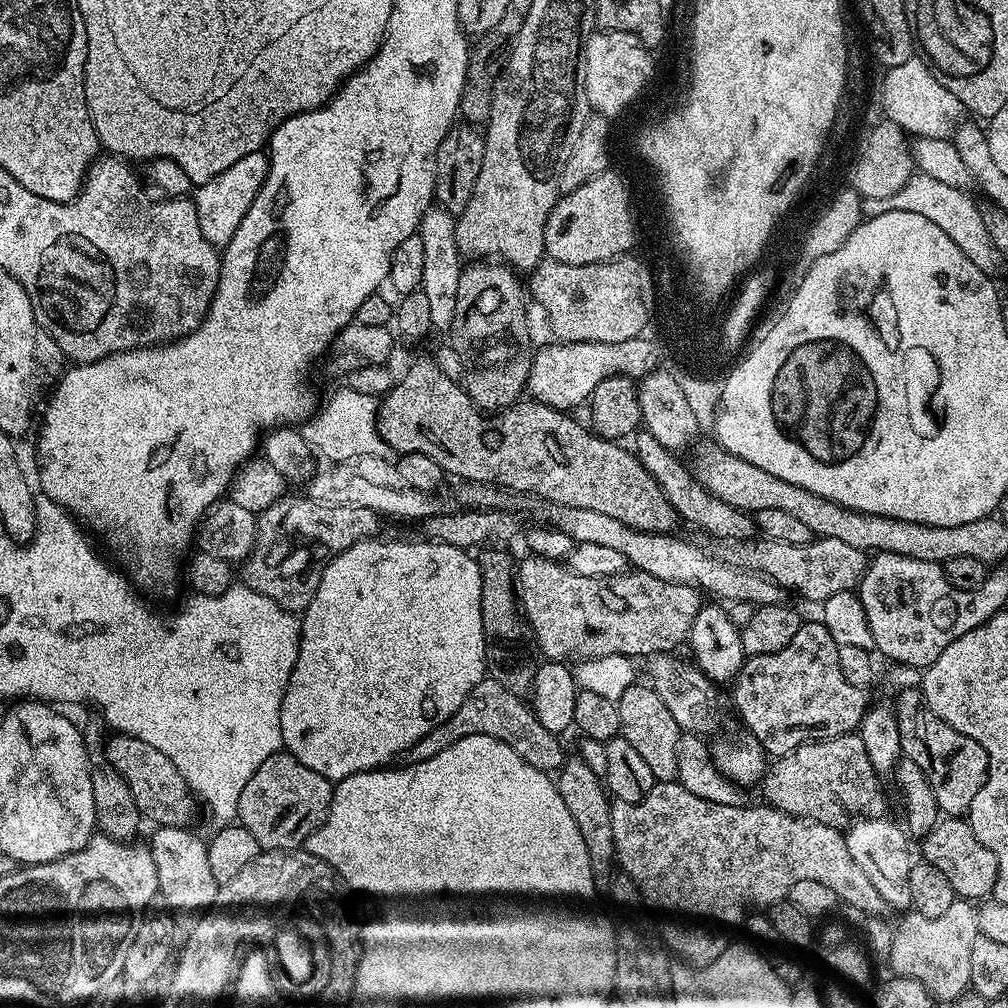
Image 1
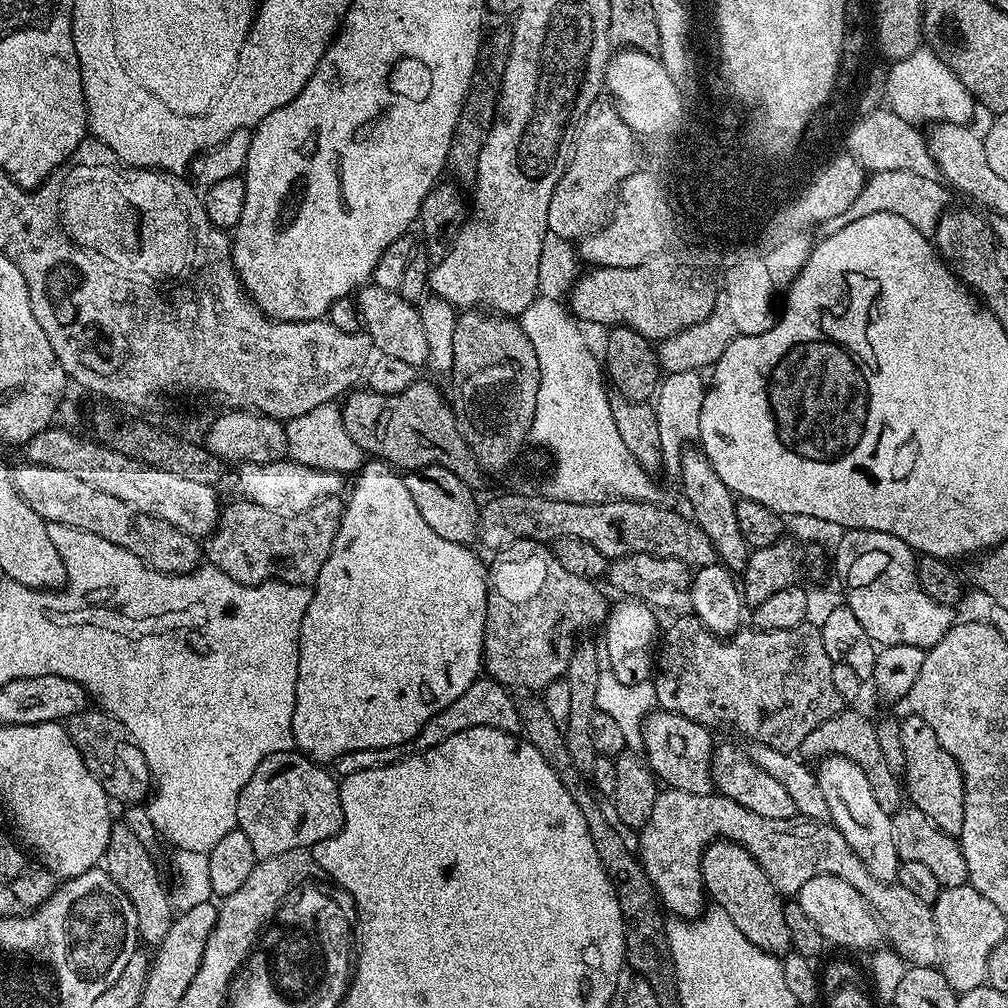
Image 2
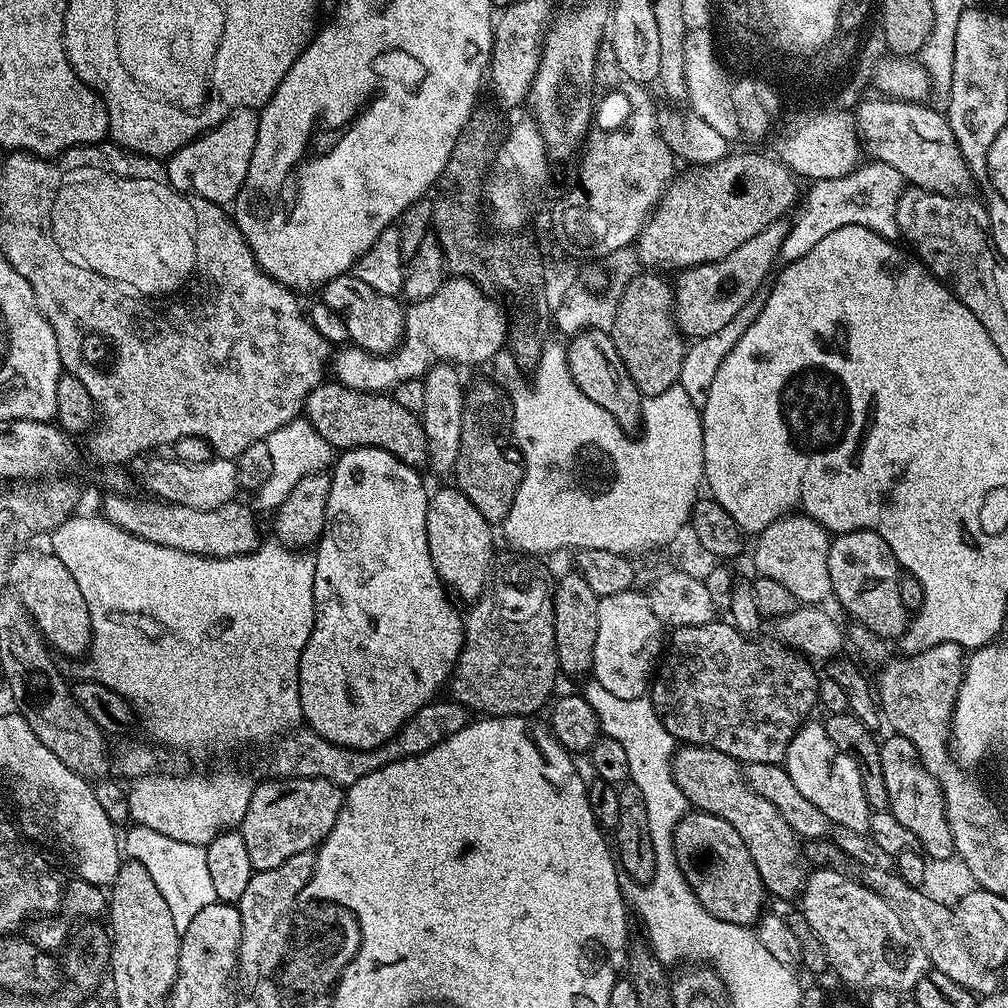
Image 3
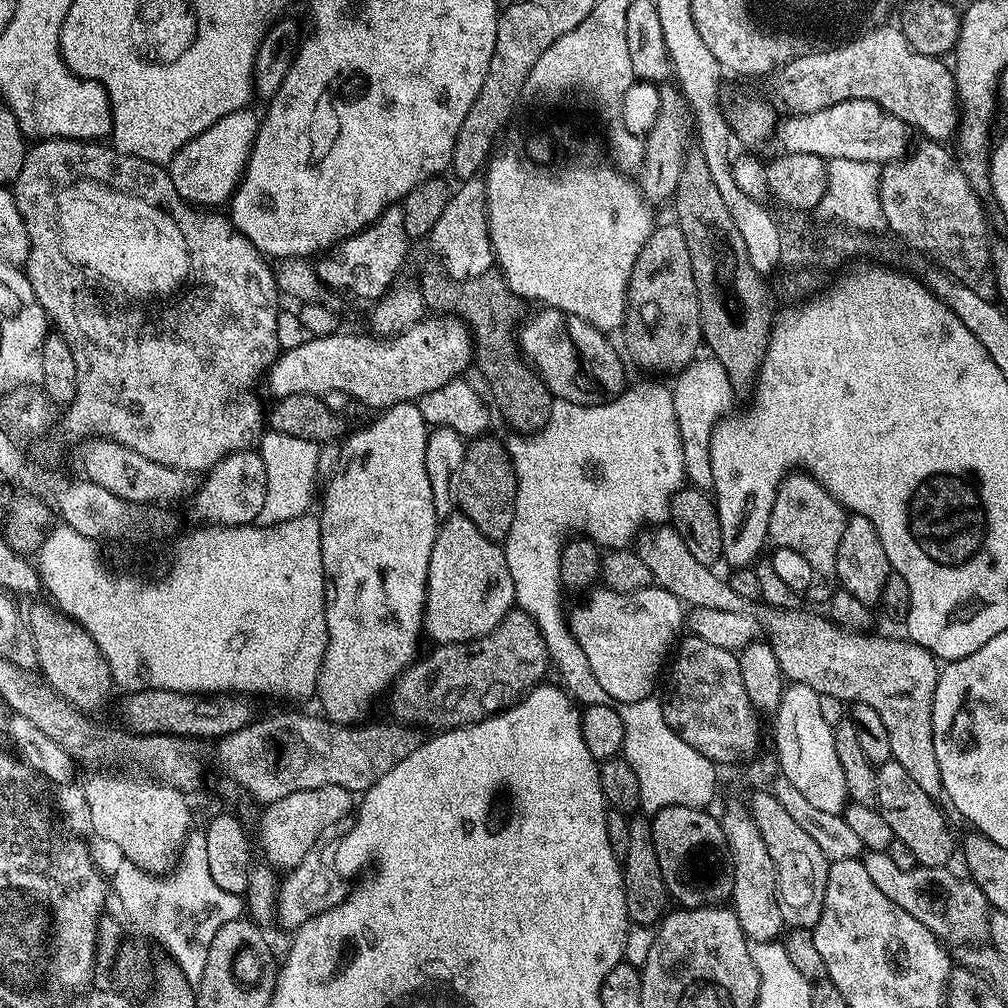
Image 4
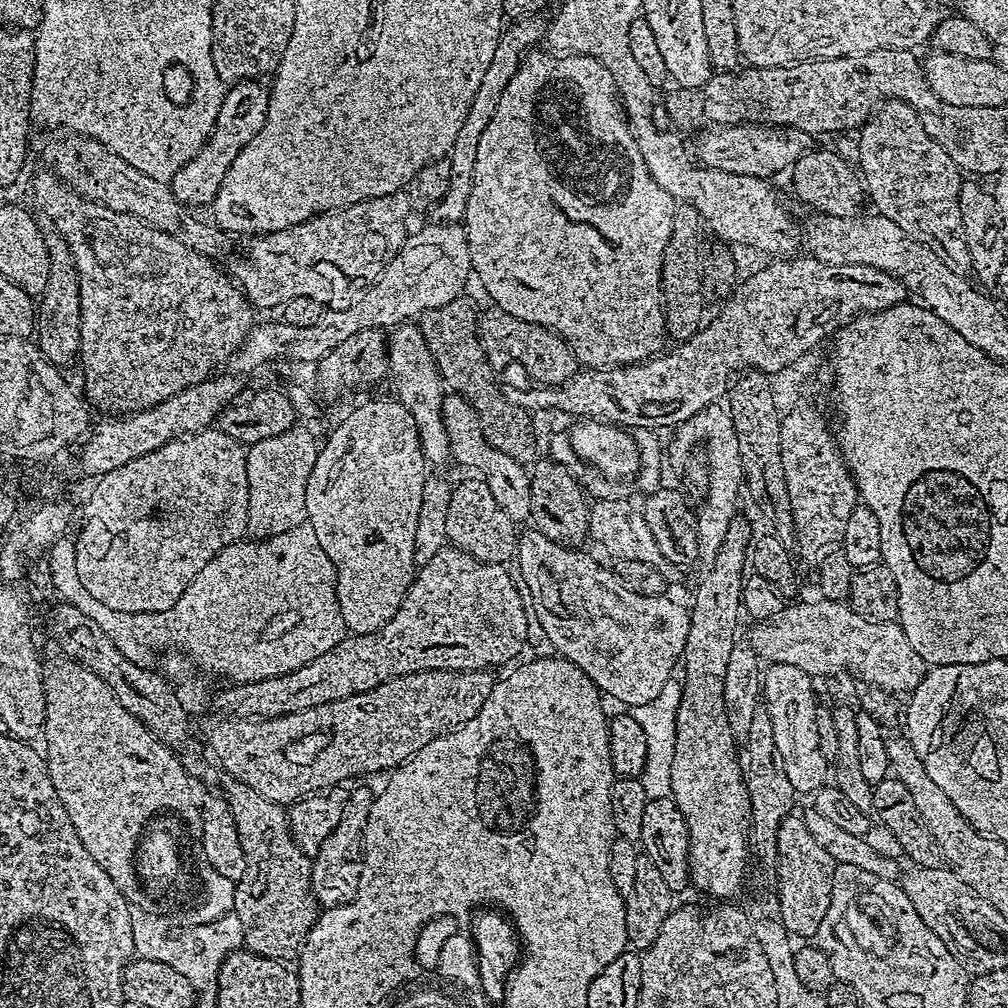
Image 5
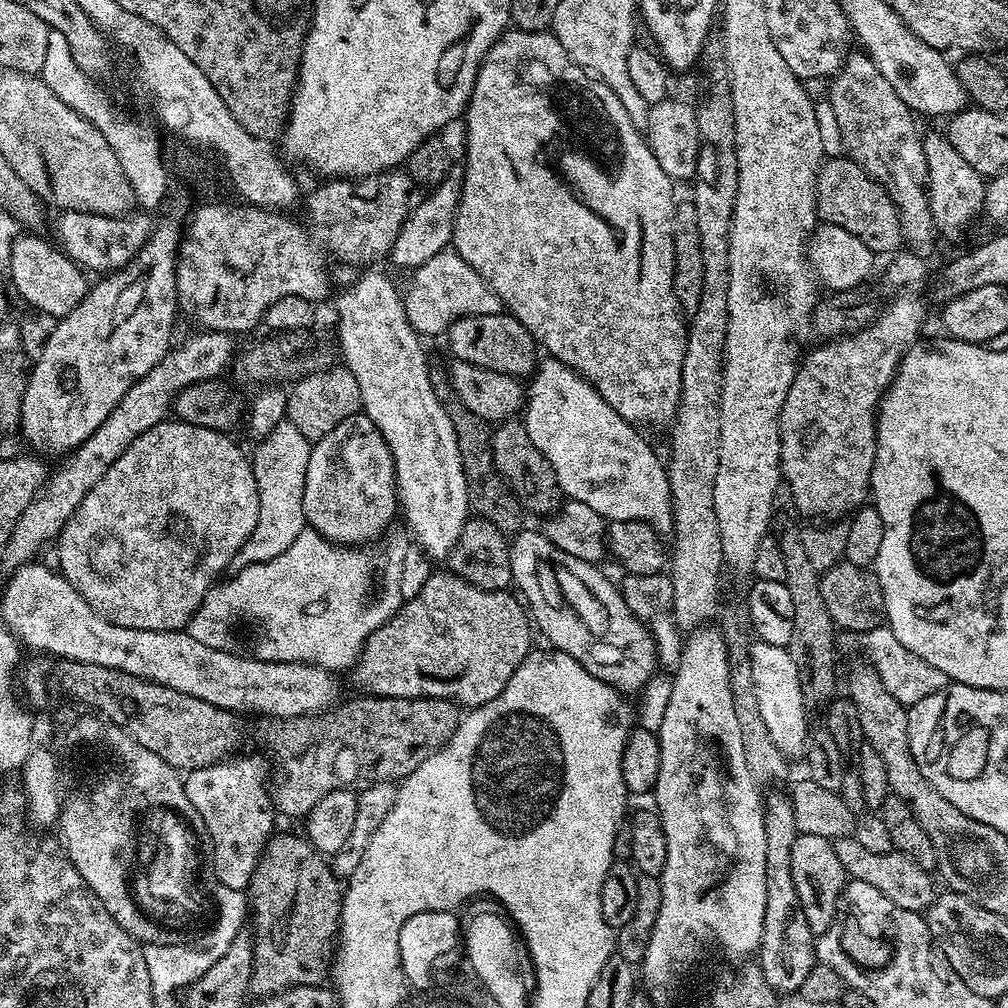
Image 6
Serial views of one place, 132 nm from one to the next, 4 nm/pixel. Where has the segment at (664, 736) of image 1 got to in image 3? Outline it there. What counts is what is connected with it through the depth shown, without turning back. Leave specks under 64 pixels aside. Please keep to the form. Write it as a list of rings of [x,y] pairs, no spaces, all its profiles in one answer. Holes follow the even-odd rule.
[[[684,744],[676,749],[676,755],[672,758],[672,769],[674,778],[678,782],[678,790],[686,794],[689,805],[693,809],[714,814],[722,818],[722,822],[730,822],[730,826],[738,830],[742,842],[746,842],[746,850],[750,850],[750,858],[754,858],[754,866],[758,866],[758,874],[762,878],[765,889],[771,895],[773,892],[784,900],[795,901],[803,893],[805,881],[810,875],[809,869],[804,869],[806,856],[802,851],[801,837],[796,835],[790,822],[786,822],[786,818],[782,818],[782,814],[778,814],[778,810],[774,810],[774,806],[766,802],[766,798],[762,798],[762,794],[748,787],[747,782],[744,781],[744,768],[740,761],[722,754],[722,750],[707,748],[705,744]]]

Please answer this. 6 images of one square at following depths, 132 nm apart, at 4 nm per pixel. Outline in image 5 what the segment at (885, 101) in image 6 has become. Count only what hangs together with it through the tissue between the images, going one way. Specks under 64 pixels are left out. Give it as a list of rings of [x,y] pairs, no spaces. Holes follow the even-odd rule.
[[[901,100],[879,105],[859,129],[858,141],[858,172],[867,199],[876,207],[873,209],[900,226],[910,238],[925,244],[950,270],[971,273],[960,210],[962,173],[950,154],[926,134],[915,110]]]

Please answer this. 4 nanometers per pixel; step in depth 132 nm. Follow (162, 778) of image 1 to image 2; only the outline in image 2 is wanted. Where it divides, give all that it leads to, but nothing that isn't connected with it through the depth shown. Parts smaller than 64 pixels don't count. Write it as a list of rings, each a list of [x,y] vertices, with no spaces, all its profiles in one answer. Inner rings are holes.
[[[90,708],[71,717],[66,724],[68,736],[82,754],[86,768],[102,786],[102,790],[113,801],[121,800],[124,806],[139,805],[150,796],[150,773],[142,750],[128,738],[126,726],[118,722],[109,712]]]

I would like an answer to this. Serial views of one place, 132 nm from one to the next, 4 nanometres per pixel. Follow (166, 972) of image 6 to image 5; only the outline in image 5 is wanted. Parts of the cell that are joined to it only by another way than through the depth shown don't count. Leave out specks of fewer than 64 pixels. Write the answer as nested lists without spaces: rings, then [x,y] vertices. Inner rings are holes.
[[[209,871],[208,897],[197,908],[176,912],[173,916],[158,916],[146,908],[133,907],[132,929],[134,930],[135,955],[137,957],[166,962],[174,966],[178,974],[186,974],[194,985],[215,985],[220,967],[231,952],[244,944],[242,918],[236,913],[236,885],[230,878]]]

